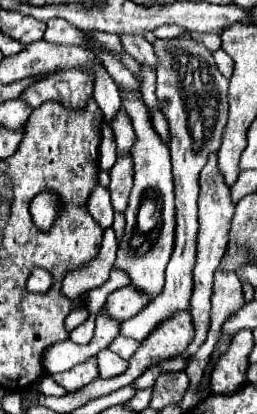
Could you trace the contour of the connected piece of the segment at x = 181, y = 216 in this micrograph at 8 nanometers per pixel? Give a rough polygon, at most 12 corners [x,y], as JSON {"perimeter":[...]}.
{"perimeter":[[158,39],[176,239],[164,291],[120,335],[190,309],[198,175],[222,143],[228,79],[192,39]]}

